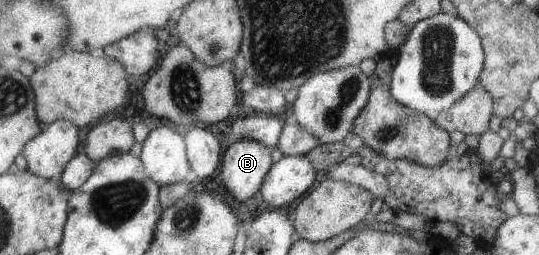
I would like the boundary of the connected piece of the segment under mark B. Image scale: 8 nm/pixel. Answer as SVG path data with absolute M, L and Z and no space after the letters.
M257 140L232 141L224 154L221 181L236 200L249 200L260 193L273 167L273 147Z

